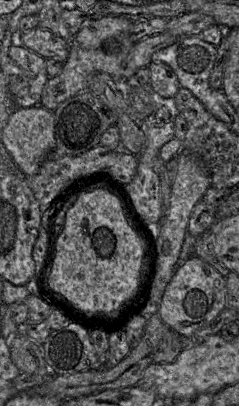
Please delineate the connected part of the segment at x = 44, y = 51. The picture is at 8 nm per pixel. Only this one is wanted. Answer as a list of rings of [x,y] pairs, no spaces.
[[[37,26],[20,33],[22,45],[43,58],[55,58],[65,62],[69,54],[69,43],[48,29]]]

